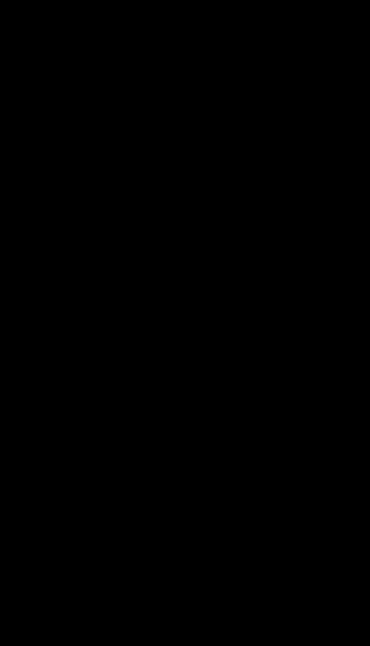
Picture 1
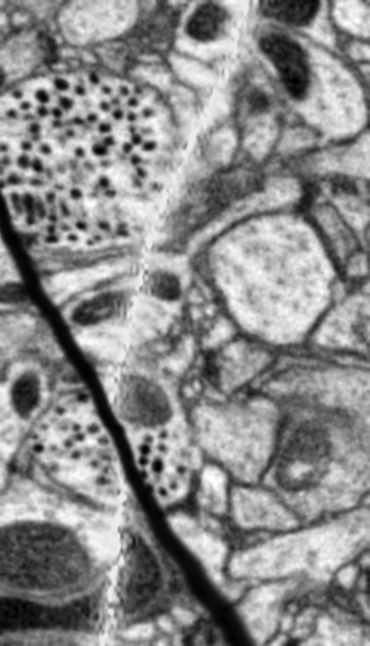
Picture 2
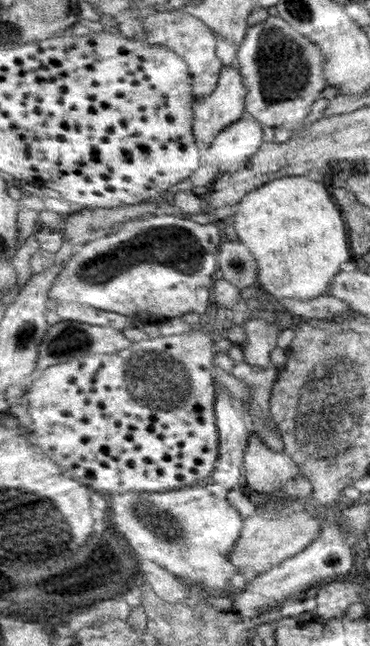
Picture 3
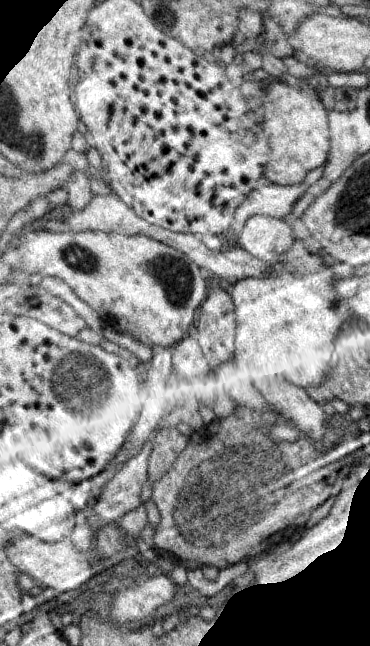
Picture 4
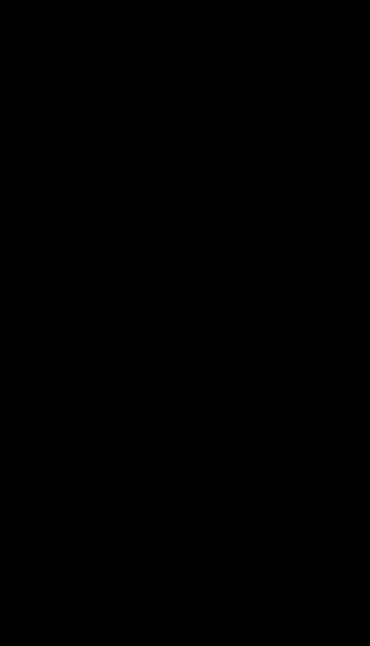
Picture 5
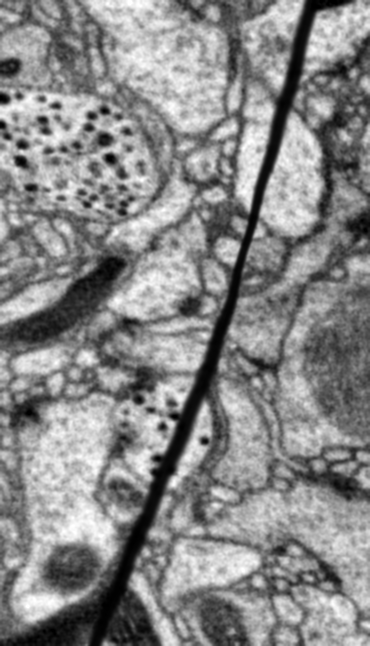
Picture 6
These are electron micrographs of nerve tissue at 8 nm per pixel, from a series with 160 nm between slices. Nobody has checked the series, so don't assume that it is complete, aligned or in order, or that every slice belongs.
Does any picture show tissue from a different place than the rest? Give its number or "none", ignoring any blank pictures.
none

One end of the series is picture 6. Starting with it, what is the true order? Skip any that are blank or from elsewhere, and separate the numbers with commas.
6, 4, 3, 2

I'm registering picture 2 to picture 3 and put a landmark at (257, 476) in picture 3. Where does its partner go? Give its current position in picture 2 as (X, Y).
(235, 509)

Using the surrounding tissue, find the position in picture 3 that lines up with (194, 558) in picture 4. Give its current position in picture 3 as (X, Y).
(354, 465)

